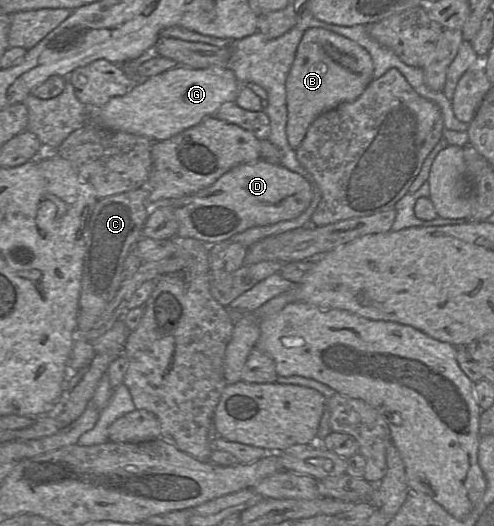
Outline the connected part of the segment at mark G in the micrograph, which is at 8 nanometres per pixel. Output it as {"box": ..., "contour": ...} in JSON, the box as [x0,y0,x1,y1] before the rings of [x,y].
{"box":[86,66,241,141],"contour":[[[178,66],[133,84],[125,95],[113,97],[104,105],[86,106],[87,118],[88,121],[113,131],[142,136],[152,141],[163,141],[198,124],[206,116],[214,115],[224,103],[234,102],[240,88],[241,83],[228,68],[195,69]]]}

